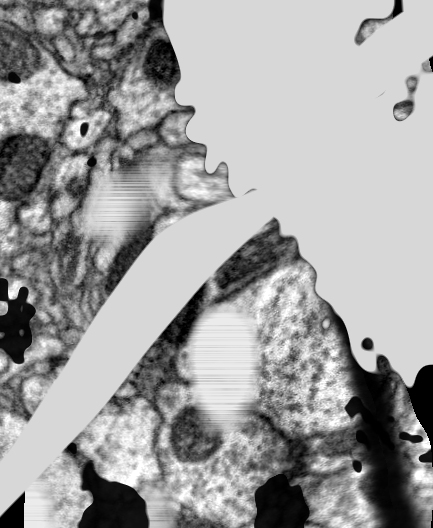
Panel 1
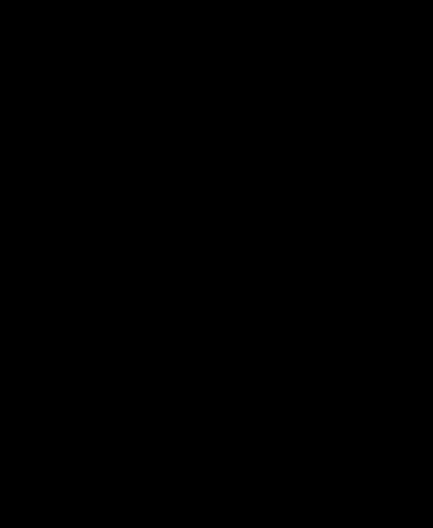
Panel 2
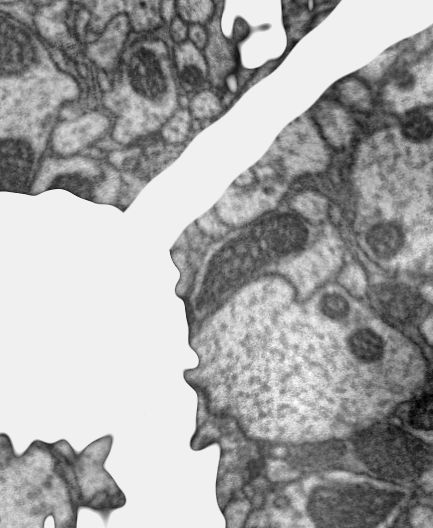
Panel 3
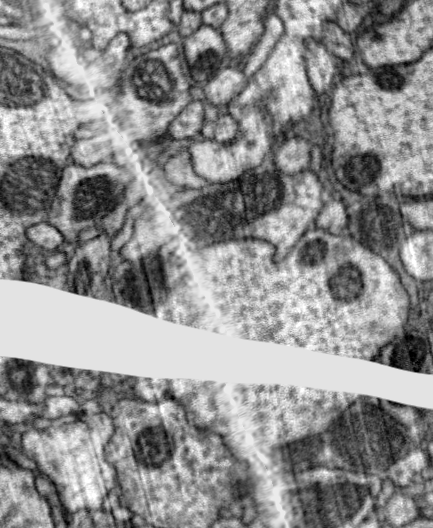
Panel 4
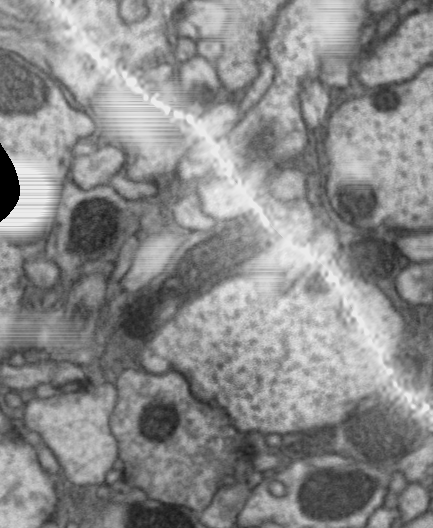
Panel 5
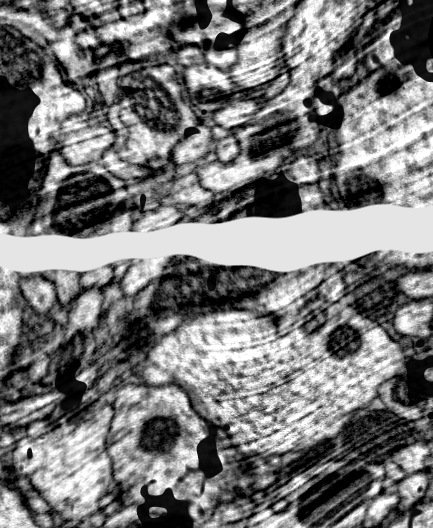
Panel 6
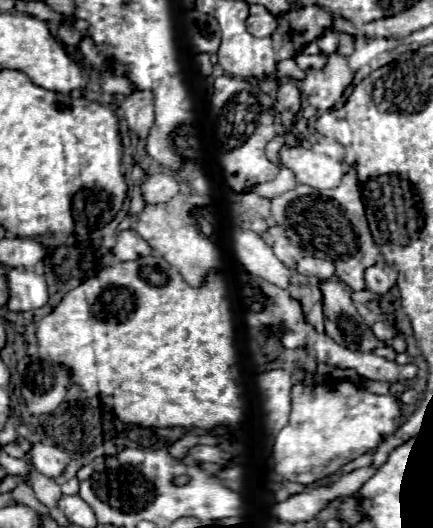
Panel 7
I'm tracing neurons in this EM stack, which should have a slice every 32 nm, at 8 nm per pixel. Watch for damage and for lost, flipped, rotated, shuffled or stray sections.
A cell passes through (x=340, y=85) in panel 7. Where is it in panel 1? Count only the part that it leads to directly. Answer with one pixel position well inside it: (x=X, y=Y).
(x=51, y=21)

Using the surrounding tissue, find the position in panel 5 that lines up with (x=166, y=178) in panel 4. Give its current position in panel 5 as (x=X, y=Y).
(x=175, y=221)

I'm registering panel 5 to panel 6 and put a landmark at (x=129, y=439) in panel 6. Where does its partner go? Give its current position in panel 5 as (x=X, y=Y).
(x=130, y=423)

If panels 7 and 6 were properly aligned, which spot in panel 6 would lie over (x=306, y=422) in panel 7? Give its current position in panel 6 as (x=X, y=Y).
(x=89, y=452)

